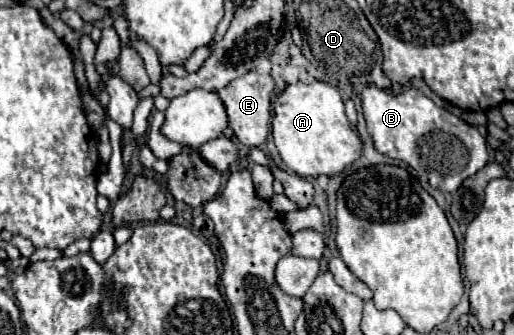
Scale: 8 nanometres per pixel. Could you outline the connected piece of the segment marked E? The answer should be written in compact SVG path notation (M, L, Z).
M247 72L245 76L235 78L223 90L219 90L219 98L223 98L223 106L227 110L229 126L235 132L235 138L243 146L261 146L269 134L269 120L271 120L271 92L275 88L271 74L253 74Z

